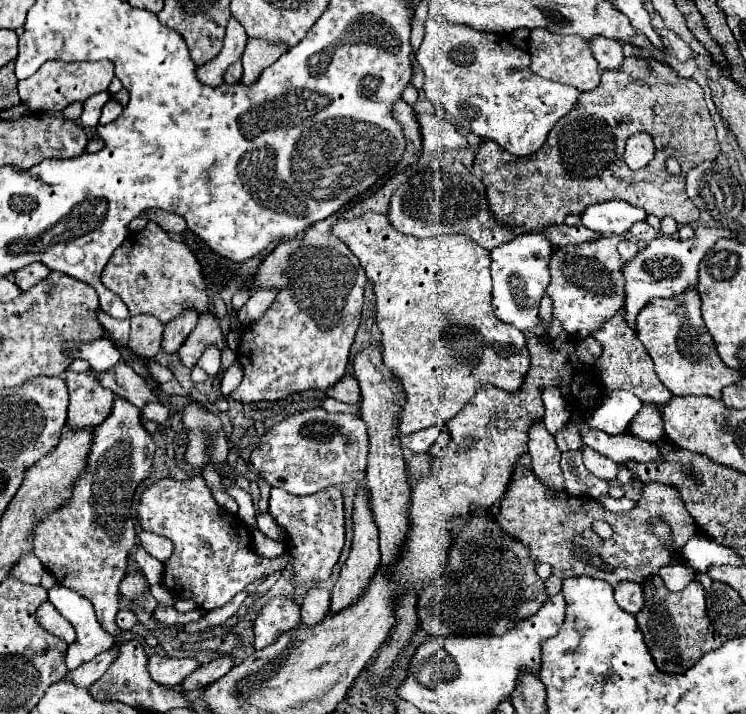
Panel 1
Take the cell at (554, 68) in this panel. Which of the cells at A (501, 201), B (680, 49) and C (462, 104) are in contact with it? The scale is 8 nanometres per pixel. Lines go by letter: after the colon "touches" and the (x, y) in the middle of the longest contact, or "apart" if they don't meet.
A: touches (596, 85)
B: apart
C: touches (547, 78)

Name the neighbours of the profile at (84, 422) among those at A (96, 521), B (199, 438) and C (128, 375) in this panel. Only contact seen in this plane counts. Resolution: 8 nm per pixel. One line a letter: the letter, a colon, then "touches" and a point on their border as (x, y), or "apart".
A: touches (108, 415)
B: apart
C: touches (104, 386)

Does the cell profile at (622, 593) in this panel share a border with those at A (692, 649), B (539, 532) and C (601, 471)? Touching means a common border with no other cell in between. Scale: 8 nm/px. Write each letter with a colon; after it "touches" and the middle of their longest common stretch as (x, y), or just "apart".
A: touches (643, 600)
B: touches (628, 580)
C: apart

